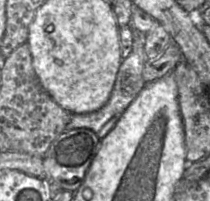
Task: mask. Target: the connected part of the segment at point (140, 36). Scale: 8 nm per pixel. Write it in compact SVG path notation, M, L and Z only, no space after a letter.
M137 29L132 30L133 48L130 55L121 62L109 100L94 112L71 114L66 130L87 128L95 133L99 132L111 118L121 115L146 86L143 79L146 34Z

